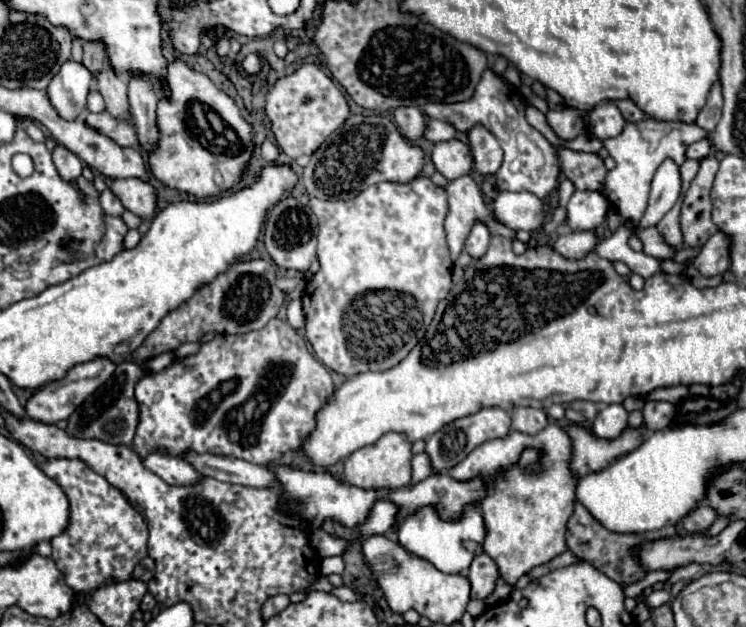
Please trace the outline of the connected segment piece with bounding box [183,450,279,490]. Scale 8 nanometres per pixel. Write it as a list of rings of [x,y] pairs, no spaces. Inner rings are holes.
[[[193,450],[183,452],[183,460],[189,462],[199,474],[213,476],[217,480],[225,480],[231,484],[251,486],[251,488],[279,488],[279,482],[269,472],[267,466],[251,464],[239,458],[217,456],[217,454],[197,454]]]

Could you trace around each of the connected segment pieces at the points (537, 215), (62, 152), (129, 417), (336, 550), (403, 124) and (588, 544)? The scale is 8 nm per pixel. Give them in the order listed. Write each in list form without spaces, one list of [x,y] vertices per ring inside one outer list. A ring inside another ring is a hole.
[[[499,192],[493,208],[497,220],[513,230],[537,230],[545,220],[545,202],[531,192]]]
[[[57,144],[51,154],[53,154],[53,162],[55,162],[59,174],[61,174],[65,180],[75,182],[75,178],[81,176],[83,164],[81,164],[81,160],[79,160],[71,150],[67,150],[65,146]]]
[[[135,362],[117,364],[115,374],[69,416],[67,432],[81,438],[99,438],[109,444],[131,444],[139,424],[139,404],[133,390],[145,374],[147,370]]]
[[[317,528],[311,532],[311,544],[319,556],[335,556],[335,554],[343,554],[343,550],[347,548],[349,542],[343,538],[335,538],[335,536],[327,534],[325,530]]]
[[[399,106],[393,110],[395,122],[403,136],[407,138],[419,138],[425,130],[425,116],[417,106]]]
[[[575,502],[573,514],[567,522],[567,548],[581,560],[587,560],[589,564],[593,564],[599,572],[607,574],[611,580],[615,580],[621,586],[629,586],[637,580],[641,580],[647,572],[641,572],[641,568],[637,568],[637,560],[633,560],[633,556],[629,556],[629,552],[633,552],[633,544],[641,544],[641,540],[649,540],[645,536],[637,536],[637,534],[617,534],[617,532],[609,532],[607,528],[603,528],[587,510],[581,502]]]

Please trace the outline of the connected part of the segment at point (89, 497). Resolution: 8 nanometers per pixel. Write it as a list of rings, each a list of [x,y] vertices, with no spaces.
[[[47,460],[43,472],[55,480],[69,498],[71,520],[63,534],[51,540],[53,560],[63,580],[75,592],[93,592],[107,582],[129,580],[133,568],[147,556],[147,522],[121,490],[93,472],[81,460]]]

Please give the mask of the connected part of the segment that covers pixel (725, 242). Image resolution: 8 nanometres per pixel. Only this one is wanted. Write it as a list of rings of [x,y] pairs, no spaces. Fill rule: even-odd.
[[[723,232],[713,234],[695,256],[693,266],[707,278],[723,274],[729,268],[729,238]]]

